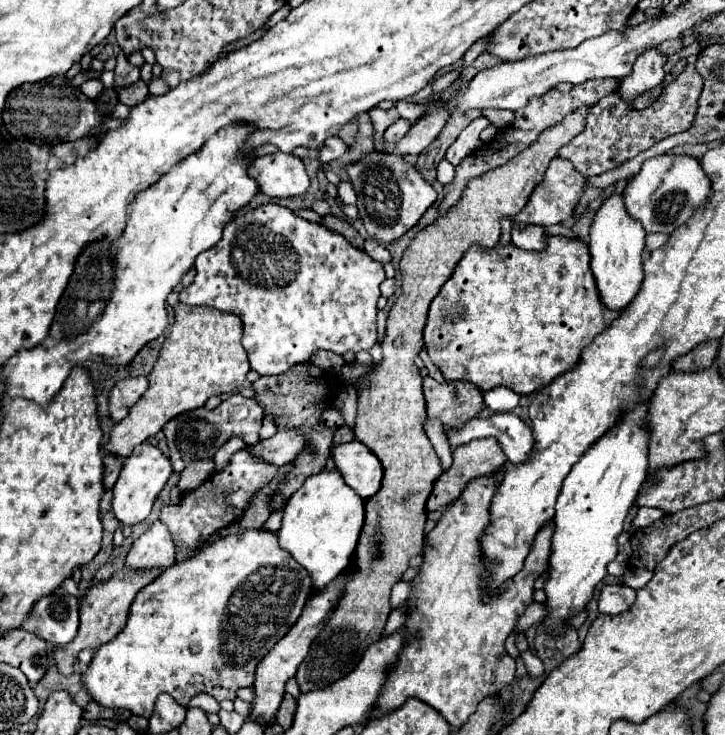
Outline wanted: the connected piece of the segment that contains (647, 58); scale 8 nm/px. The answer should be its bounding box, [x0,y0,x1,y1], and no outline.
[620,49,668,103]

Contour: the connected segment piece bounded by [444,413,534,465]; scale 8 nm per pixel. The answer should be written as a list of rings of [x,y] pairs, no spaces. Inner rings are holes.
[[[494,413],[488,419],[476,417],[470,419],[470,423],[464,423],[464,427],[444,427],[444,433],[452,451],[472,439],[494,437],[508,455],[508,461],[516,465],[524,463],[534,449],[530,427],[526,427],[524,421],[514,413]]]

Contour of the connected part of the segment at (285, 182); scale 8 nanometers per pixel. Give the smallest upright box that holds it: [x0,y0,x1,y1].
[248,151,310,199]

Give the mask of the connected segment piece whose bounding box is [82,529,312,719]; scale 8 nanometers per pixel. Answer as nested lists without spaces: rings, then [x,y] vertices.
[[[250,529],[250,531],[242,531],[238,535],[228,535],[228,537],[222,537],[210,545],[204,545],[200,551],[196,551],[194,557],[186,559],[186,561],[178,561],[174,563],[172,567],[164,569],[164,573],[154,579],[148,587],[144,587],[132,607],[130,607],[130,613],[128,613],[128,623],[126,627],[114,637],[114,641],[102,645],[96,649],[96,655],[94,659],[90,661],[88,669],[84,671],[82,679],[84,679],[84,687],[86,691],[92,695],[94,701],[98,701],[102,707],[114,707],[114,709],[128,709],[132,715],[138,715],[138,717],[150,717],[152,715],[152,709],[154,709],[154,703],[156,703],[156,697],[160,693],[168,693],[172,695],[180,705],[188,705],[190,699],[198,693],[208,693],[212,695],[216,701],[222,701],[222,699],[236,699],[236,689],[240,687],[252,687],[254,685],[254,671],[258,667],[258,663],[270,653],[270,649],[292,629],[292,625],[296,623],[296,619],[300,617],[304,605],[306,605],[306,599],[310,597],[312,593],[312,585],[310,585],[310,577],[308,573],[304,571],[304,567],[300,567],[300,563],[296,563],[286,551],[280,549],[278,545],[278,535],[276,533],[268,533],[268,531],[262,531],[262,529]]]

